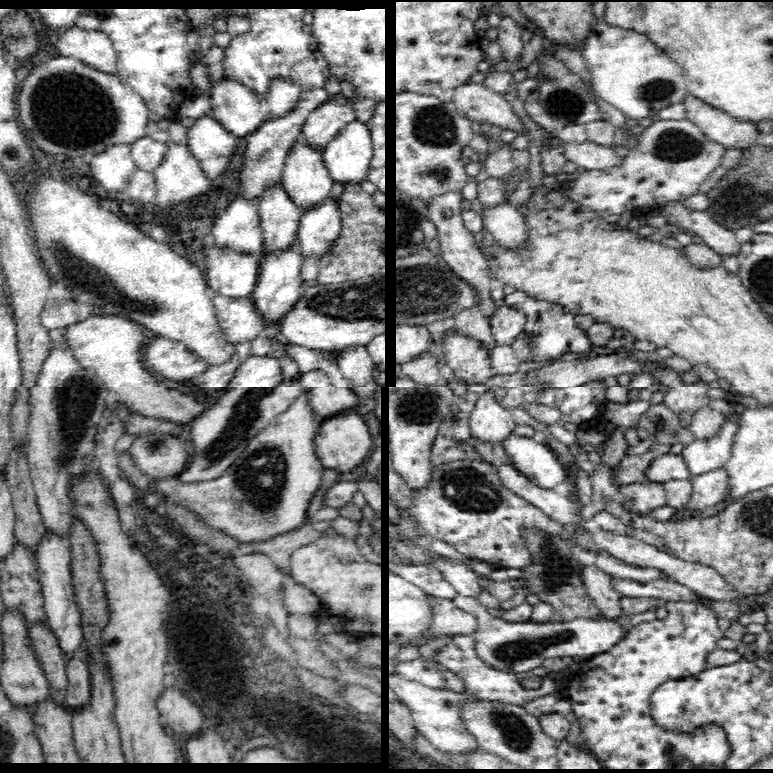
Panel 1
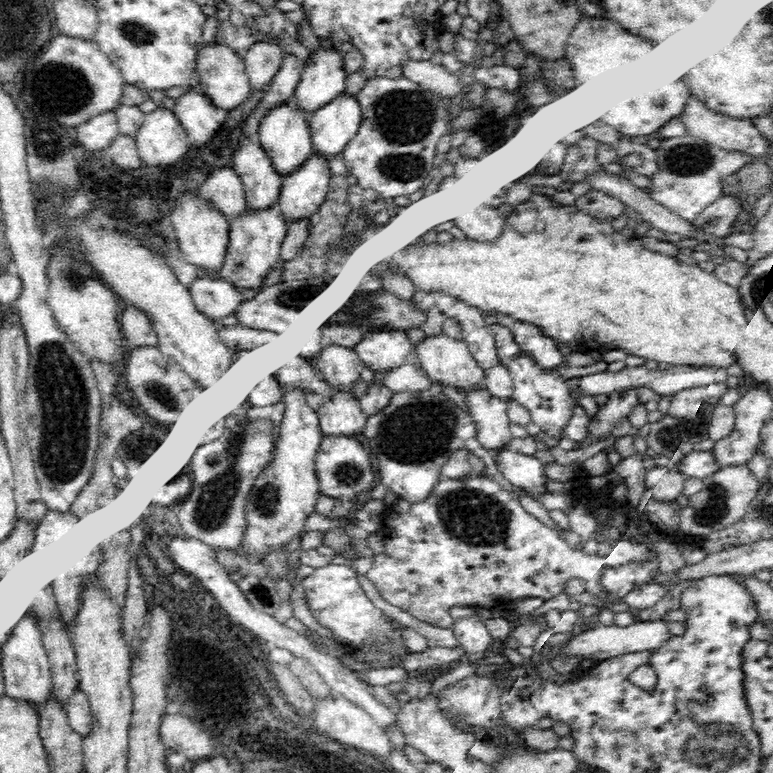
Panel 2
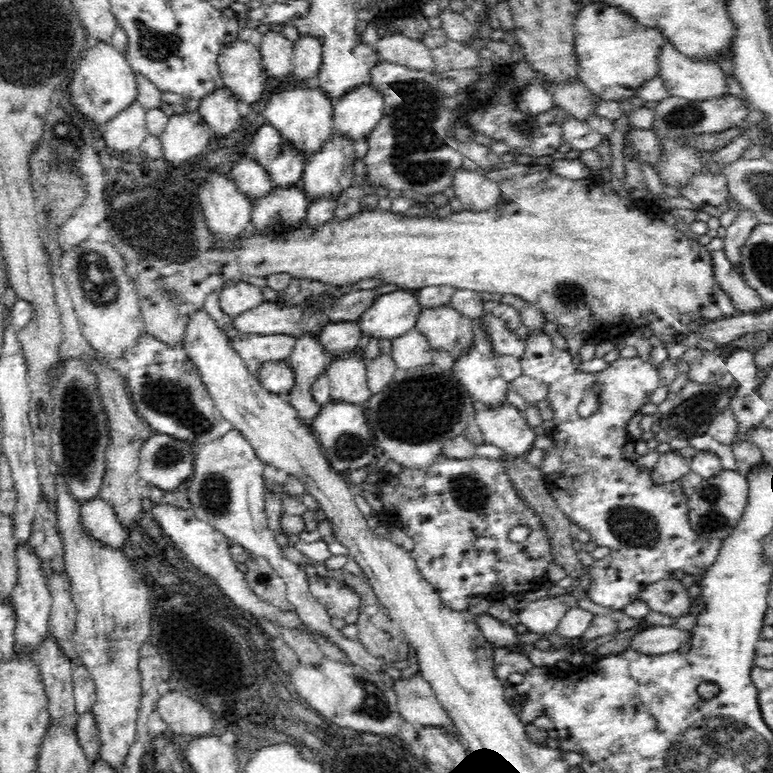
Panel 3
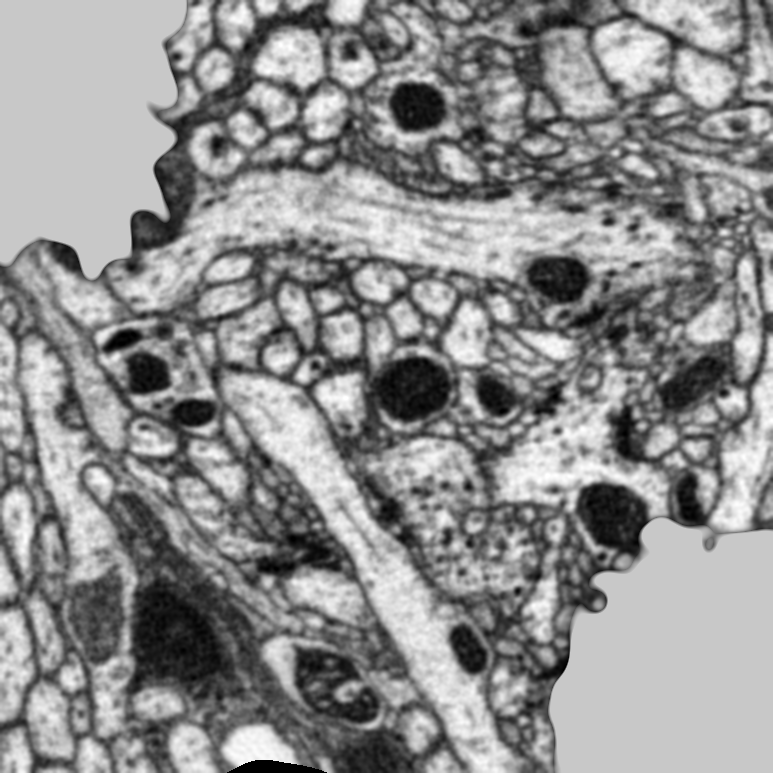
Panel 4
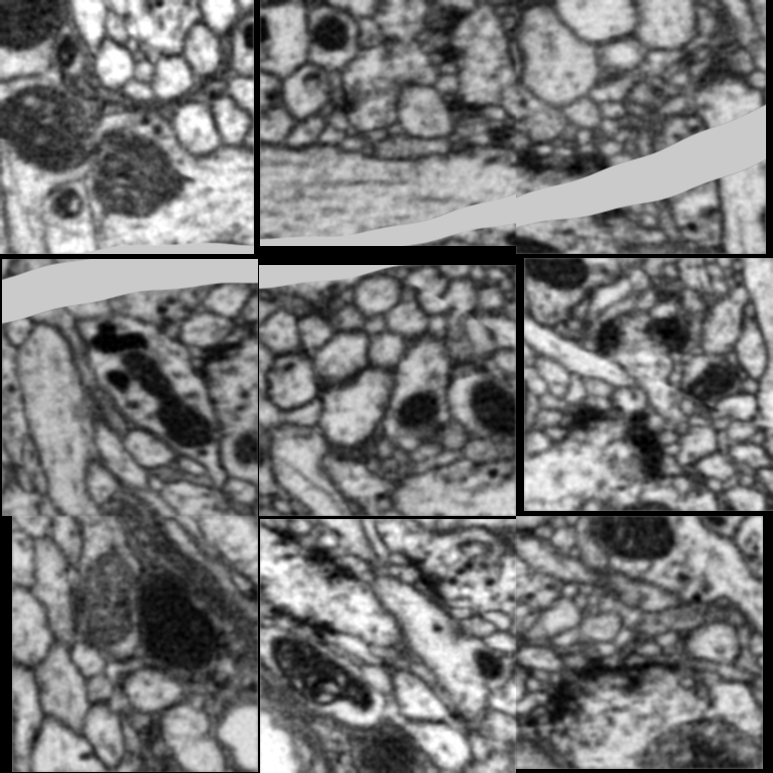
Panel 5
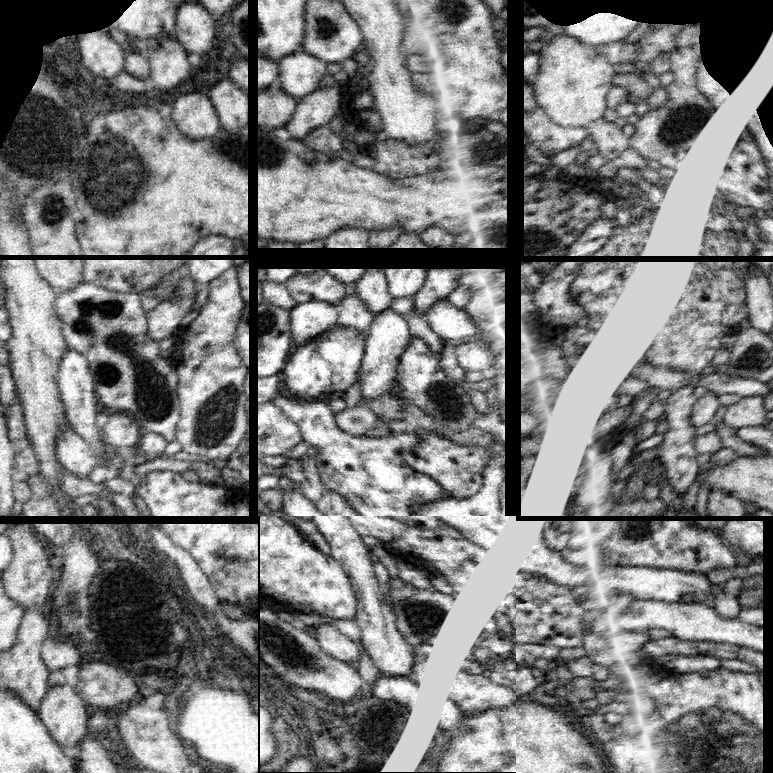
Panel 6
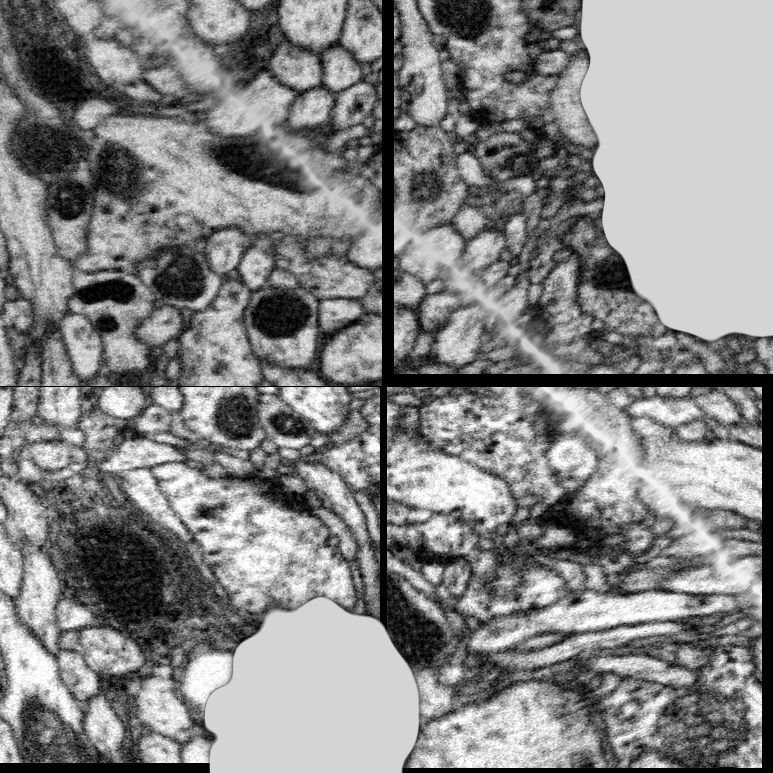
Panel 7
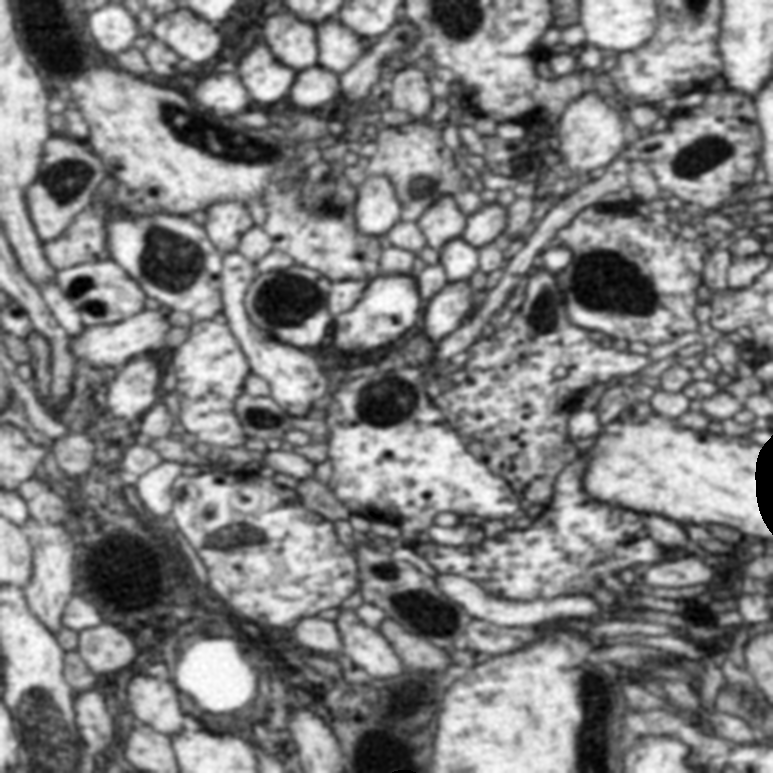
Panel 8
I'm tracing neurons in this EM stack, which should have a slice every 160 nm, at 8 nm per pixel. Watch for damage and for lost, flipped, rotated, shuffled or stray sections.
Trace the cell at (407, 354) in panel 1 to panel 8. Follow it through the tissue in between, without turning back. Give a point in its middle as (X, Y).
(377, 208)

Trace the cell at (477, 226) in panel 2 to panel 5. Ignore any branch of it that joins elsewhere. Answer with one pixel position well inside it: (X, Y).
(424, 116)

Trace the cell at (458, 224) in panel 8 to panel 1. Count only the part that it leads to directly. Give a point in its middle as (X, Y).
(469, 360)

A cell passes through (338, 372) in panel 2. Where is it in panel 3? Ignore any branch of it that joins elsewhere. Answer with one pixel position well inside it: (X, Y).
(341, 338)

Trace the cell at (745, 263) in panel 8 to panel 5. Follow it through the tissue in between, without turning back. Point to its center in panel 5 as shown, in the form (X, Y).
(752, 351)

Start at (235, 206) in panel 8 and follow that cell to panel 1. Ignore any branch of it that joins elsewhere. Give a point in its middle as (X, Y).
(242, 324)

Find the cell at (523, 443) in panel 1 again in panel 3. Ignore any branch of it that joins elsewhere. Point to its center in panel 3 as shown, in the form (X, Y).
(505, 426)

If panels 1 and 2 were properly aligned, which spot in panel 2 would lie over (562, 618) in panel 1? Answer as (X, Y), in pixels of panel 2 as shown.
(570, 632)

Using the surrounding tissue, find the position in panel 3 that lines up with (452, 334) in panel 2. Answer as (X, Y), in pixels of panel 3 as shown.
(457, 321)

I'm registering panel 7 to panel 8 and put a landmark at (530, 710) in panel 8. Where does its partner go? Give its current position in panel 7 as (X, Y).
(511, 731)

